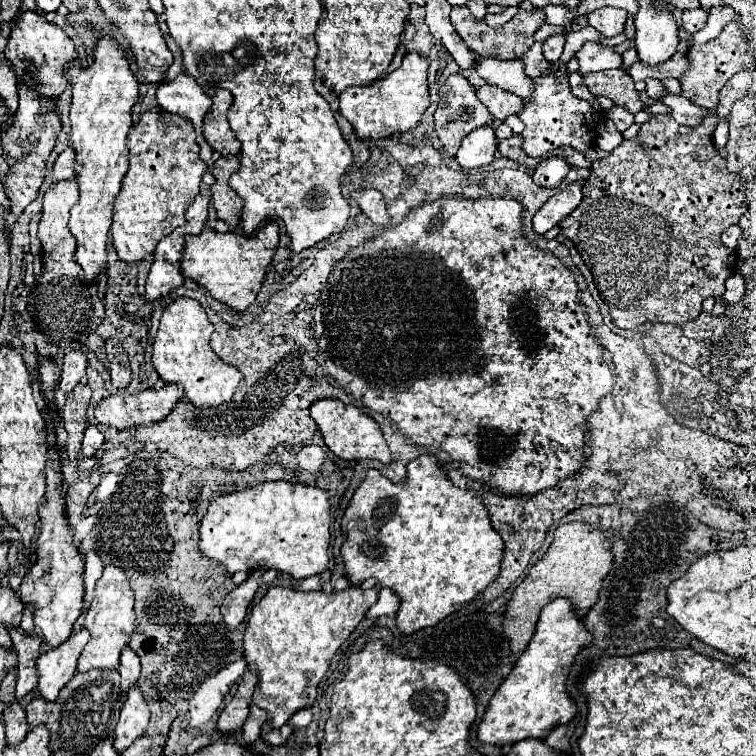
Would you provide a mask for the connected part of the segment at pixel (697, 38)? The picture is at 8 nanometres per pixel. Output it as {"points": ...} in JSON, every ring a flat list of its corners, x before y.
{"points":[[712,6,710,12,708,12,706,26,692,36,692,42,690,44,702,44,702,42,708,42,708,40,716,38,722,32,722,28,728,22,734,20,734,16,736,14,734,14,734,10,730,6]]}

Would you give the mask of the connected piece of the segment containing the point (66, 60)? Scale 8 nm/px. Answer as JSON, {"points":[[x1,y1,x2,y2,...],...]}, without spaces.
{"points":[[26,10,14,20,6,46,6,58,12,62,18,80,38,90,42,96,50,98,64,92,68,84,68,68,76,56,78,52,74,48,74,42,66,36,66,32,60,26,46,22,42,14]]}

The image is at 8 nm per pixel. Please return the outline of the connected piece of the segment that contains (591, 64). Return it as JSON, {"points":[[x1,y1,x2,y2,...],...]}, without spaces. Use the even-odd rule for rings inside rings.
{"points":[[588,42,575,54,579,62,578,72,600,72,622,66,622,54,614,52,612,46,604,46,602,42]]}

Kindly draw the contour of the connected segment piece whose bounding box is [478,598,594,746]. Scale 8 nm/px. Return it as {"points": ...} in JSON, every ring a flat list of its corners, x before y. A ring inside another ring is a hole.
{"points":[[556,598,544,606,536,634,528,648,516,662,516,668,508,674,508,680,500,684,496,696,492,696,484,720,478,726,478,740,482,744,514,744,524,738,546,738,552,728,568,724,578,708,566,692,566,678,578,652,590,646,594,636,586,630,584,620,572,608,570,598]]}

